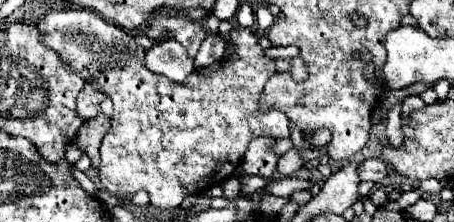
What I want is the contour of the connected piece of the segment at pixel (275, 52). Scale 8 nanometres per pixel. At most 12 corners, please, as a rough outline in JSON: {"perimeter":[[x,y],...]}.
{"perimeter":[[267,48],[267,58],[293,58],[299,50],[287,48]]}

